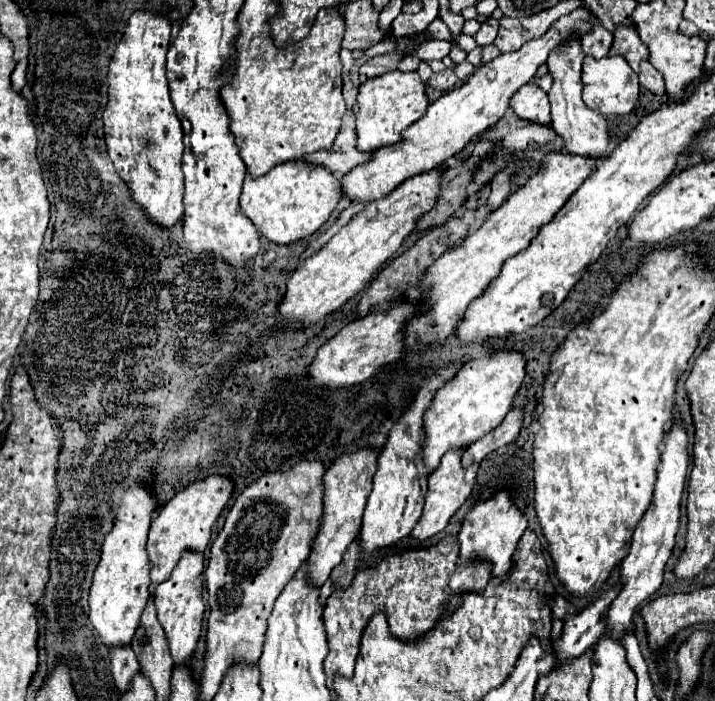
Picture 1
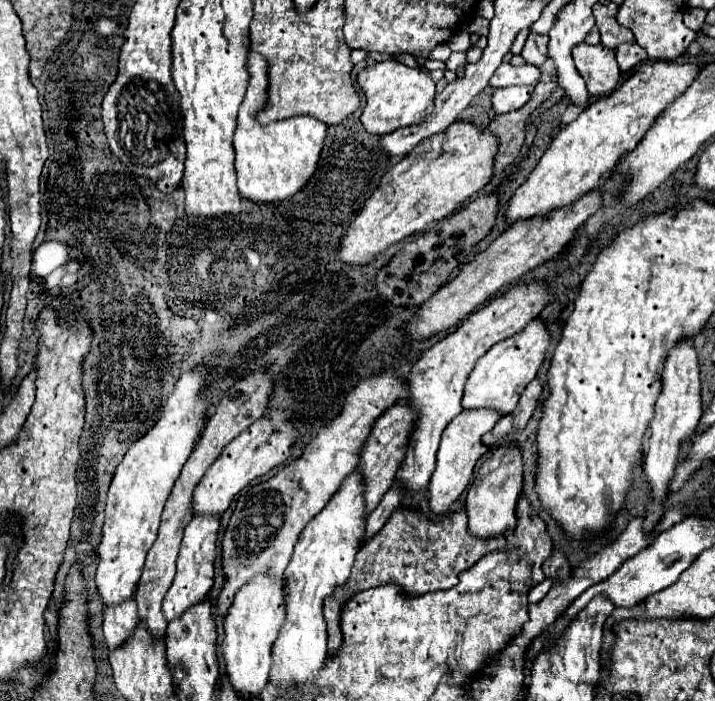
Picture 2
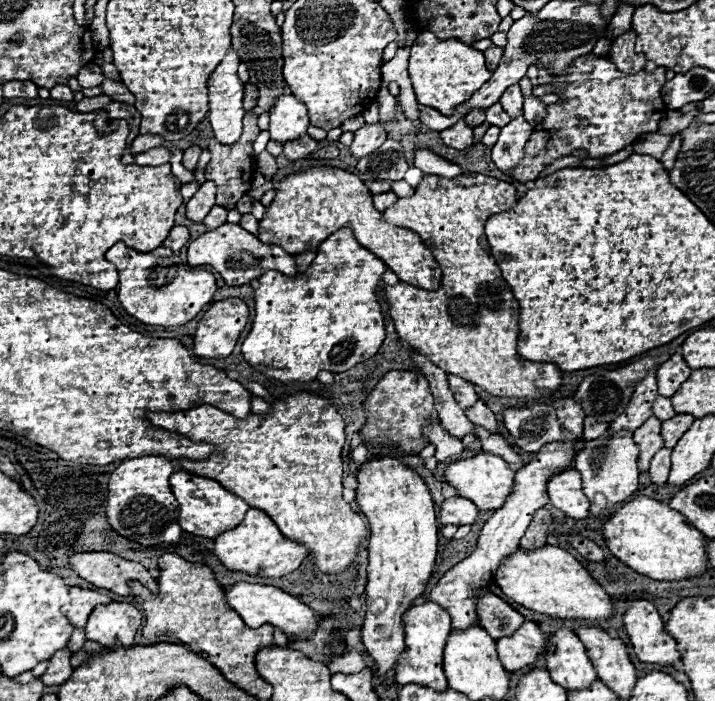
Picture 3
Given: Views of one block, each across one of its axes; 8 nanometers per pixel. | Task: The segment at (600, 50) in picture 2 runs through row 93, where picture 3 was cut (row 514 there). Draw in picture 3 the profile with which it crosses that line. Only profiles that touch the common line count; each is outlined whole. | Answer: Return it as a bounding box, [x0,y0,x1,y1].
[574,432,638,520]

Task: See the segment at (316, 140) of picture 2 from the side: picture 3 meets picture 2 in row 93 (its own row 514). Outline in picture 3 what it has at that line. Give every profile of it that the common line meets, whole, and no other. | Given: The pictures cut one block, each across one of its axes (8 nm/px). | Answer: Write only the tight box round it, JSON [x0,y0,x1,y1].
[214,508,306,578]

